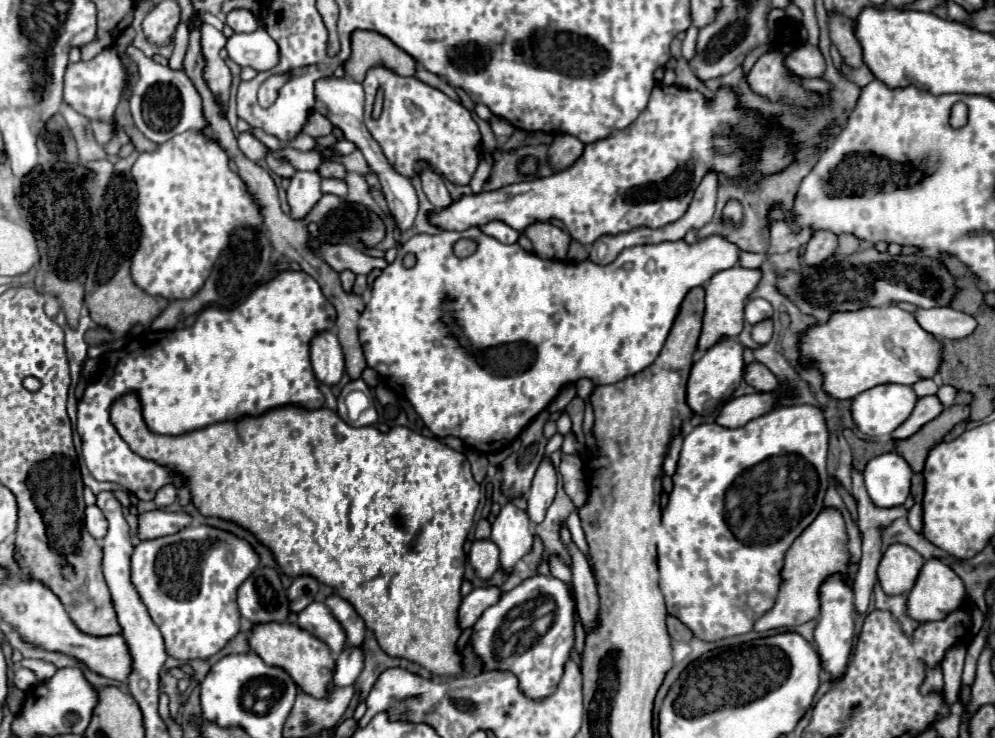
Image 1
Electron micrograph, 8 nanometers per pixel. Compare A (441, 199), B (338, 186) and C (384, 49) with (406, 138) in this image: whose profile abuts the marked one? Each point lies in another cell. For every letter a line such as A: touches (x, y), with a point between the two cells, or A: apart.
A: touches (432, 169)
B: apart
C: touches (386, 68)

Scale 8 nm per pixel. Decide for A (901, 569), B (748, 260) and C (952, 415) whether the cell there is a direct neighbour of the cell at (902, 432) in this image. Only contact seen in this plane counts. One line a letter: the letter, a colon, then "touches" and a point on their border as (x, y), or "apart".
A: apart
B: apart
C: touches (921, 427)

